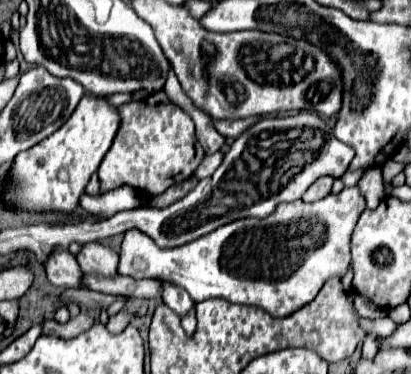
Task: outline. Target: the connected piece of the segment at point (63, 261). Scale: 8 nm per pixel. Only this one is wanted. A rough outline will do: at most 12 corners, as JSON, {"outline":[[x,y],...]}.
{"outline":[[69,250],[45,262],[47,278],[59,288],[80,288],[83,272]]}

